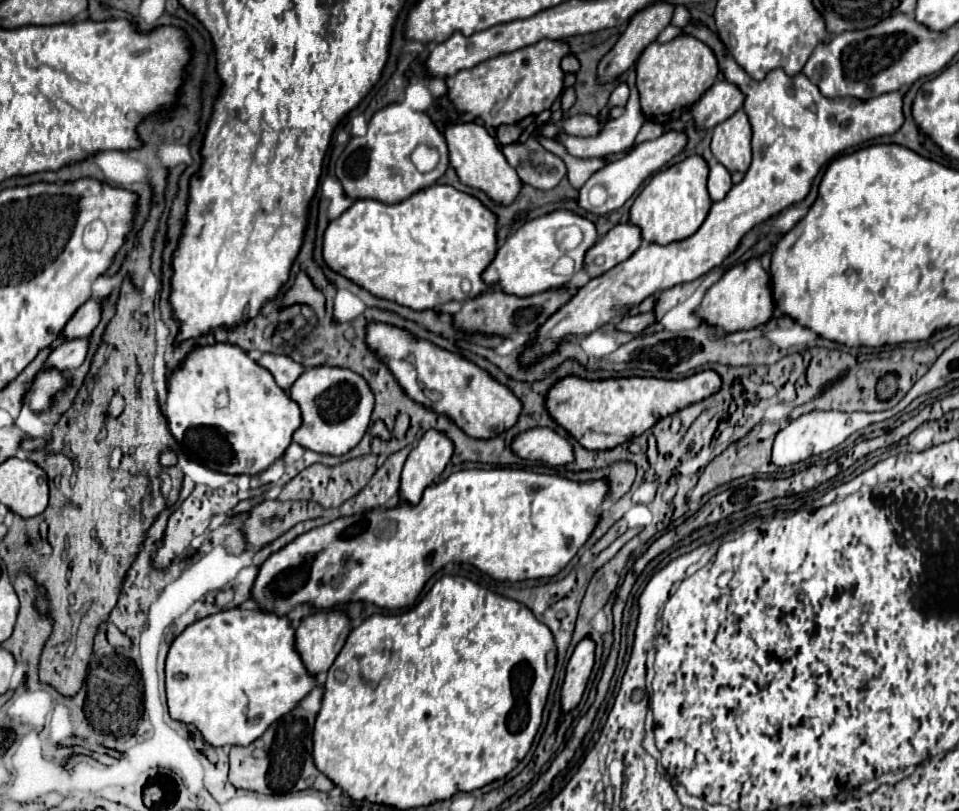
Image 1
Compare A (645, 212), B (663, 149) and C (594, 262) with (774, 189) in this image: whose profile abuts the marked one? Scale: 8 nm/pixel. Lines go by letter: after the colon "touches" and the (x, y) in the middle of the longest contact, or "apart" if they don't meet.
A: touches (683, 238)
B: apart
C: touches (618, 263)

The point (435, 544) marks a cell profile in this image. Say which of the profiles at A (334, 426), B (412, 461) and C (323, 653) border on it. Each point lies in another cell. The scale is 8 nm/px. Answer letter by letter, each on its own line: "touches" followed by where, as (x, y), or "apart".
A: apart
B: touches (421, 496)
C: touches (327, 608)

